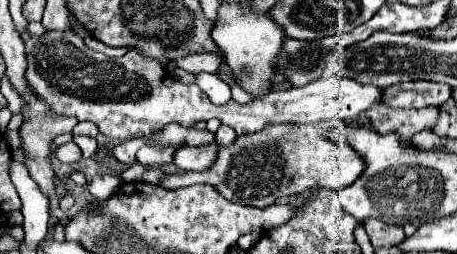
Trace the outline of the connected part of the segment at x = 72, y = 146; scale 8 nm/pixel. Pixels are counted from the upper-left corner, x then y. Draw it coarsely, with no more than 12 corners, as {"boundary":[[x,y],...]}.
{"boundary":[[67,142],[55,150],[61,162],[81,160],[81,150],[75,142]]}

